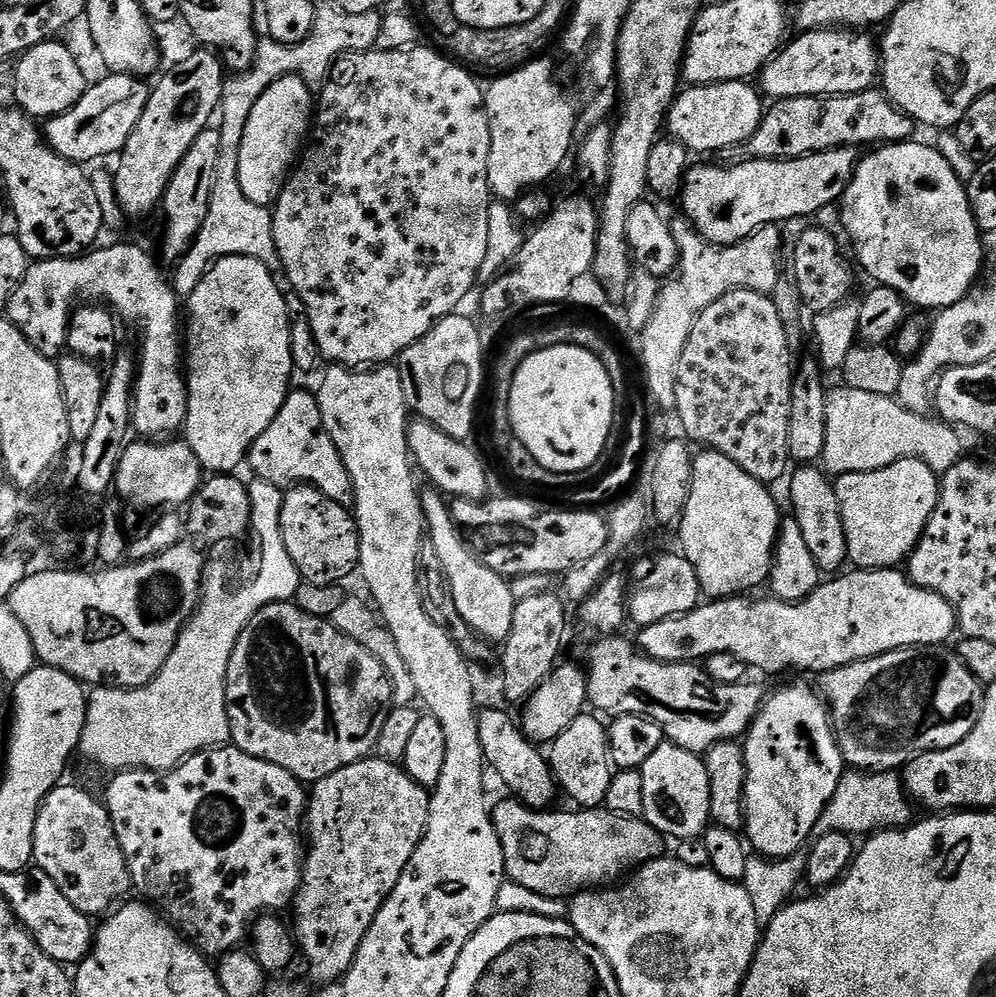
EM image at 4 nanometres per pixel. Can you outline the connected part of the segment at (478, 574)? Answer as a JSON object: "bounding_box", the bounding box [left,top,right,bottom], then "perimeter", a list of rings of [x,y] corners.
{"bounding_box":[422,495,517,642],"perimeter":[[[425,495],[422,500],[426,536],[434,554],[438,554],[440,570],[449,590],[452,591],[454,606],[477,636],[489,642],[503,642],[508,639],[510,626],[514,626],[517,593],[512,593],[512,588],[508,585],[511,583],[505,577],[499,576],[494,570],[490,570],[490,566],[476,559],[471,548],[464,543],[464,537],[460,535],[456,523],[450,518],[446,504],[439,500],[439,495],[436,496]]]}

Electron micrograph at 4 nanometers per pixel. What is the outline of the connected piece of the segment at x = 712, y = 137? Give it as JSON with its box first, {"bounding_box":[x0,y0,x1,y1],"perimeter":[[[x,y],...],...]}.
{"bounding_box":[667,80,766,154],"perimeter":[[[728,80],[724,84],[685,87],[668,111],[667,135],[679,144],[685,144],[692,154],[720,152],[723,148],[747,145],[749,138],[758,130],[766,111],[761,93],[755,87],[752,89],[752,86],[742,80]]]}

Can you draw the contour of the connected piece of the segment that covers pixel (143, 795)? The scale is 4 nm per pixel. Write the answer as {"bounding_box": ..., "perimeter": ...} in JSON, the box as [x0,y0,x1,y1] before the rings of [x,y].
{"bounding_box":[102,746,306,958],"perimeter":[[[221,746],[219,748],[209,748],[202,752],[196,752],[193,756],[188,757],[181,764],[177,764],[175,768],[169,768],[167,772],[161,774],[158,772],[150,772],[142,768],[133,768],[131,770],[120,770],[115,773],[116,776],[108,785],[104,788],[104,796],[102,795],[102,803],[108,810],[108,817],[112,820],[112,824],[116,828],[116,837],[118,838],[118,846],[122,846],[122,854],[126,858],[128,863],[128,872],[132,876],[132,887],[138,893],[141,892],[143,899],[147,901],[149,905],[155,906],[163,915],[166,917],[169,924],[188,941],[189,944],[193,945],[198,952],[203,952],[205,957],[208,958],[219,958],[231,952],[233,950],[239,949],[240,944],[245,943],[246,937],[250,932],[250,925],[257,916],[264,913],[279,913],[281,910],[279,908],[284,908],[293,903],[294,897],[296,895],[296,889],[300,886],[300,878],[302,875],[302,825],[306,820],[306,788],[305,785],[300,781],[300,779],[294,774],[290,774],[286,770],[282,770],[282,766],[274,766],[270,762],[265,760],[259,760],[254,758],[250,754],[246,754],[240,748],[235,746]]]}

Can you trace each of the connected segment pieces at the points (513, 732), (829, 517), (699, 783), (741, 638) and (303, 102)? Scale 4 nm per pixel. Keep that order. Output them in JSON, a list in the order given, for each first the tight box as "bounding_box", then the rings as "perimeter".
[{"bounding_box":[478,708,558,810],"perimeter":[[[488,708],[478,716],[478,738],[482,738],[482,754],[485,765],[496,771],[496,776],[509,788],[511,795],[527,808],[548,810],[553,807],[552,799],[558,796],[558,785],[552,774],[547,755],[524,737],[521,725],[516,724],[500,708]]]},{"bounding_box":[788,466,848,573],"perimeter":[[[800,466],[795,470],[796,473],[791,473],[792,485],[788,488],[788,496],[792,499],[791,515],[795,516],[808,543],[810,554],[814,554],[814,562],[818,562],[821,573],[839,573],[848,560],[848,547],[833,481],[816,466]]]},{"bounding_box":[638,742,712,841],"perimeter":[[[666,742],[646,758],[646,762],[638,769],[642,774],[642,806],[643,819],[650,826],[657,828],[665,838],[673,841],[695,840],[703,837],[710,827],[712,815],[710,814],[710,778],[706,774],[703,759],[697,753],[686,750],[677,744]]]},{"bounding_box":[638,568,957,674],"perimeter":[[[896,568],[851,571],[825,579],[805,600],[748,600],[752,598],[741,594],[727,600],[701,603],[685,616],[643,625],[639,629],[638,647],[650,659],[667,664],[704,662],[714,654],[735,654],[755,671],[757,668],[760,672],[788,672],[793,668],[796,672],[823,674],[855,660],[869,660],[887,652],[897,652],[900,648],[944,646],[949,643],[947,640],[952,631],[957,631],[956,612],[950,602],[929,588],[919,588],[903,571]]]},{"bounding_box":[238,76,314,208],"perimeter":[[[283,76],[278,78],[254,102],[254,110],[250,110],[250,118],[246,122],[246,134],[242,134],[242,150],[238,150],[238,182],[242,182],[242,194],[250,198],[258,206],[268,208],[275,205],[284,181],[288,179],[310,136],[310,125],[314,120],[314,92],[305,80],[299,76]]]}]

